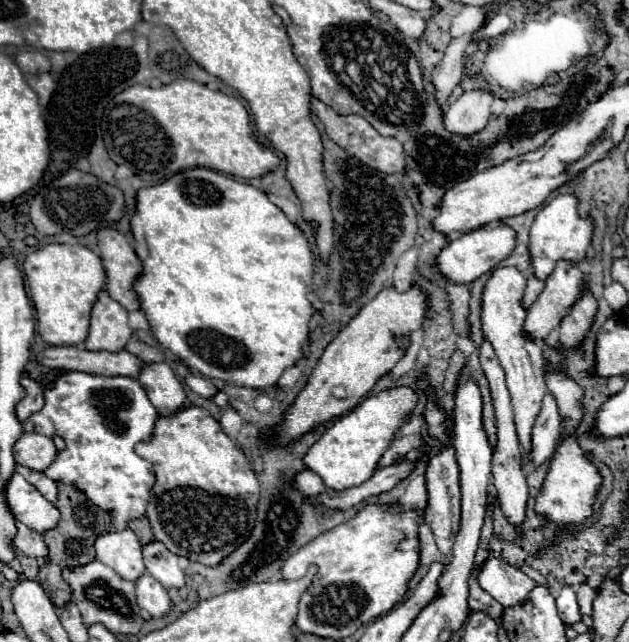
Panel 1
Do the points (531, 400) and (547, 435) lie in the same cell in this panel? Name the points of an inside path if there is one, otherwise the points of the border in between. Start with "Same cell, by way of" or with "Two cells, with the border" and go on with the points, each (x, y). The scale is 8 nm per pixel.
Two cells, with the border (524, 452), (529, 449), (531, 428), (535, 423), (535, 418), (541, 411), (542, 401), (547, 392)

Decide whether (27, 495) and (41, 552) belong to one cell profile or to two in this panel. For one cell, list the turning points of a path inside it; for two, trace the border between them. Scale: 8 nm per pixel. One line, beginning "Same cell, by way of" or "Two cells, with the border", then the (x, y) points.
Two cells, with the border (16, 521), (22, 522), (25, 526), (27, 526), (27, 528), (31, 528), (31, 530), (35, 530), (35, 532), (39, 532), (39, 534), (43, 535)

